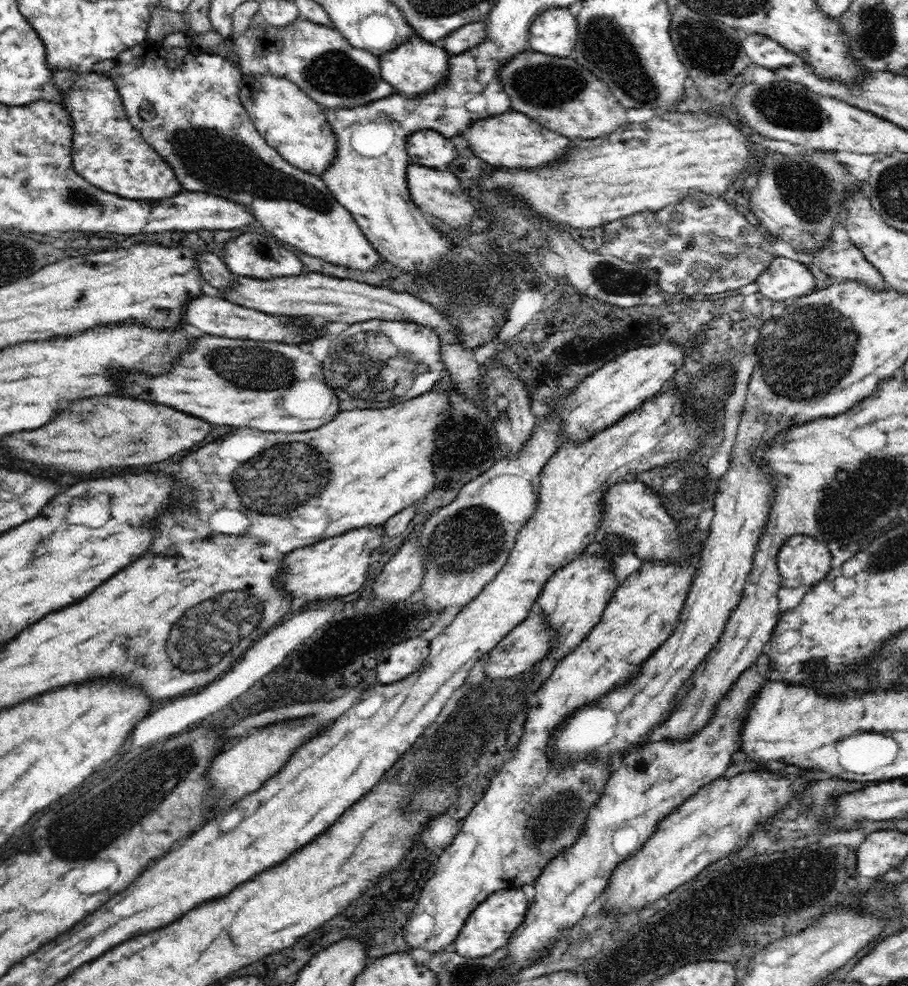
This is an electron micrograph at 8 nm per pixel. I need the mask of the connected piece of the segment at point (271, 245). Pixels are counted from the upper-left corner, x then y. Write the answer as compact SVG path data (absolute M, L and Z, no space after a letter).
M242 234L236 240L230 240L224 248L224 264L230 272L238 276L252 276L252 278L274 278L274 276L298 276L304 270L304 264L298 256L294 256L290 250L286 250L278 240L266 238L260 234Z

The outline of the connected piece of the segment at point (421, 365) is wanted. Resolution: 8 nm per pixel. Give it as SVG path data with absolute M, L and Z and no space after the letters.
M368 320L350 324L342 330L330 344L330 352L324 360L326 382L338 394L342 406L340 408L388 408L404 400L433 389L445 372L440 357L440 337L430 326L420 326L415 322L397 320Z

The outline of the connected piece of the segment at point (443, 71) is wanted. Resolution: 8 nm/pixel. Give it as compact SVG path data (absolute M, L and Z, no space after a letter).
M415 35L396 48L380 54L378 60L383 79L400 94L412 97L432 92L446 80L449 56L441 43L430 43Z

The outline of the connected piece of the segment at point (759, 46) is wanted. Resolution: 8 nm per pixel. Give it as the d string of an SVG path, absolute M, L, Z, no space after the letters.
M752 33L746 36L744 48L752 62L769 69L782 66L782 64L789 66L796 60L796 55L792 51L788 51L781 44L763 34Z

